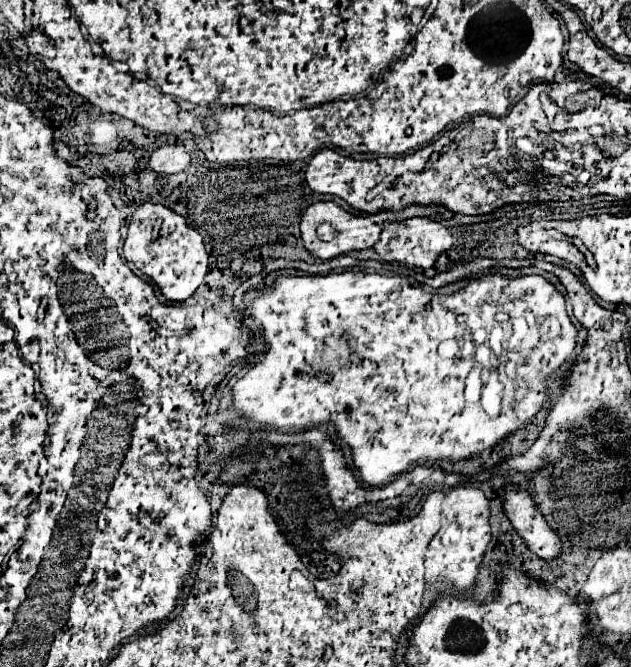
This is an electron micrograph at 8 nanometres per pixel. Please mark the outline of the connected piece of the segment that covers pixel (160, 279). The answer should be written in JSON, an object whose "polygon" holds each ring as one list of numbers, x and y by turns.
{"polygon":[[144,203,132,215,124,255,138,271,148,275,168,301,186,301,202,285,208,273,208,253,196,229,188,227,184,217,156,203]]}

